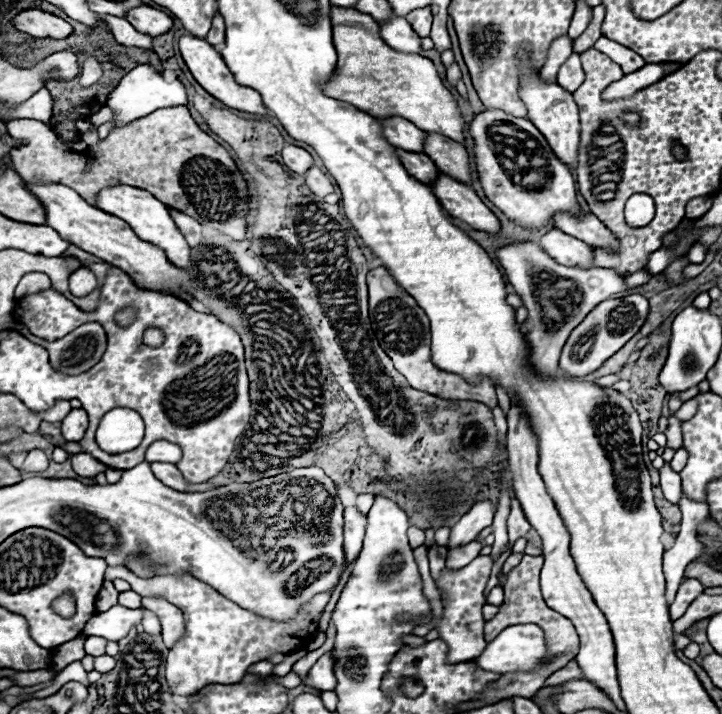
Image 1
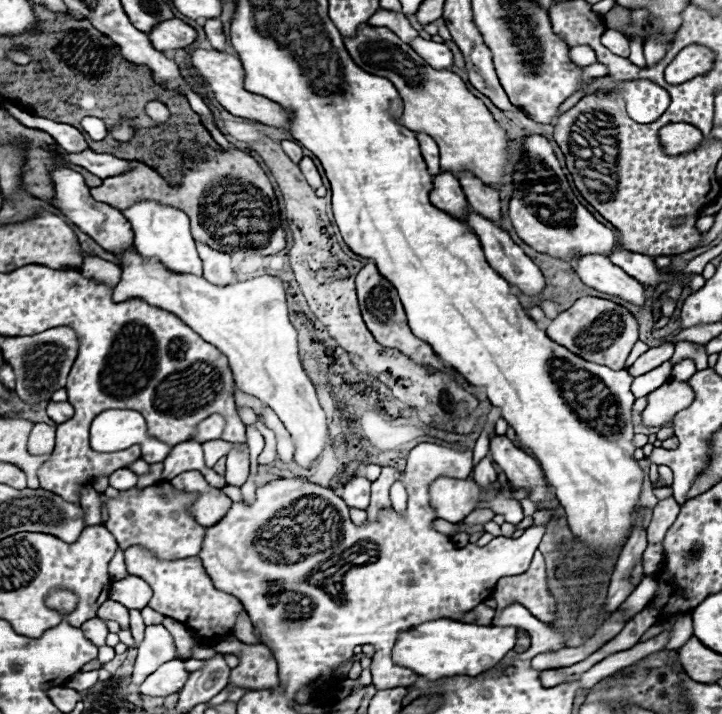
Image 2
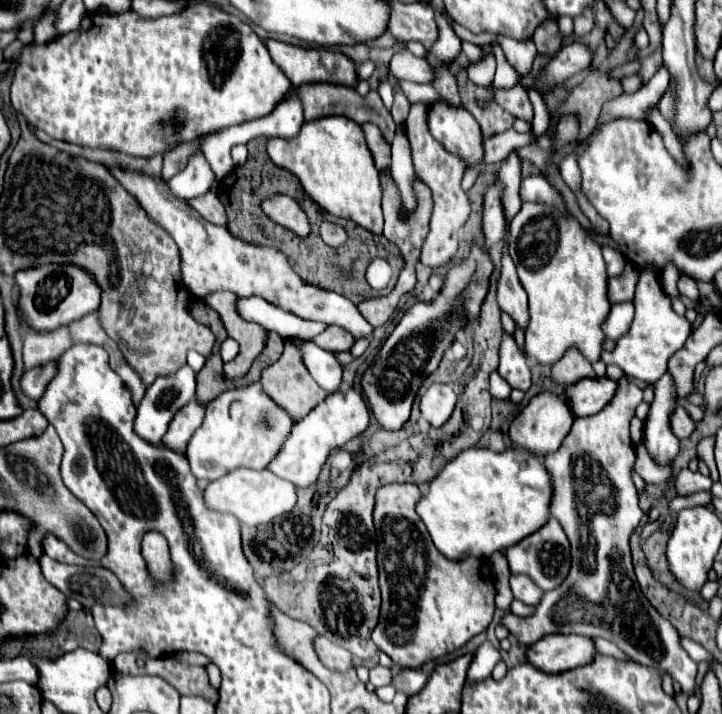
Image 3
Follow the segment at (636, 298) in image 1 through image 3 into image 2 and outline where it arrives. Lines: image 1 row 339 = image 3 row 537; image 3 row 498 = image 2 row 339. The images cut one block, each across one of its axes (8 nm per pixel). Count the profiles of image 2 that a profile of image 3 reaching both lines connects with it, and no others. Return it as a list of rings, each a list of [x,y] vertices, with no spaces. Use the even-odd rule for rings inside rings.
[[[584,296],[574,302],[572,308],[562,312],[558,318],[554,318],[548,326],[548,336],[558,342],[560,346],[568,348],[576,356],[596,362],[602,366],[608,366],[612,370],[622,370],[624,362],[632,350],[632,346],[638,342],[638,320],[626,310],[624,306],[602,300],[596,296]]]

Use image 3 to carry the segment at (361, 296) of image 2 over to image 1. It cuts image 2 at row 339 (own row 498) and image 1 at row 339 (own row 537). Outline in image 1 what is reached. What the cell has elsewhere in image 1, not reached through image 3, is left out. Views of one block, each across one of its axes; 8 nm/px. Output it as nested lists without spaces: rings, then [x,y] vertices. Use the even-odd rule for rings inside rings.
[[[380,266],[368,272],[368,292],[370,292],[370,322],[376,334],[376,340],[384,348],[384,352],[392,358],[396,370],[406,376],[412,388],[448,398],[448,400],[476,400],[486,404],[488,408],[496,408],[496,392],[488,378],[482,384],[468,384],[462,376],[444,372],[432,364],[430,358],[430,324],[424,310],[414,302],[408,292],[404,292],[392,276]]]

